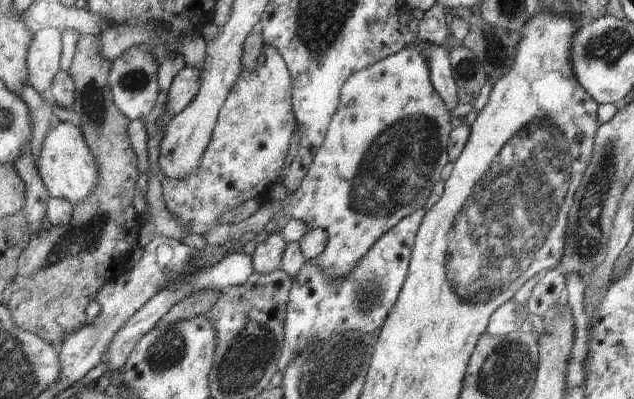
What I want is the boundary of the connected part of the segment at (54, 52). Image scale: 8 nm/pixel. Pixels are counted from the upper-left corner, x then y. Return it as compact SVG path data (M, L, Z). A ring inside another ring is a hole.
M57 27L38 32L27 54L28 84L41 94L48 95L55 75L60 71L62 34Z

